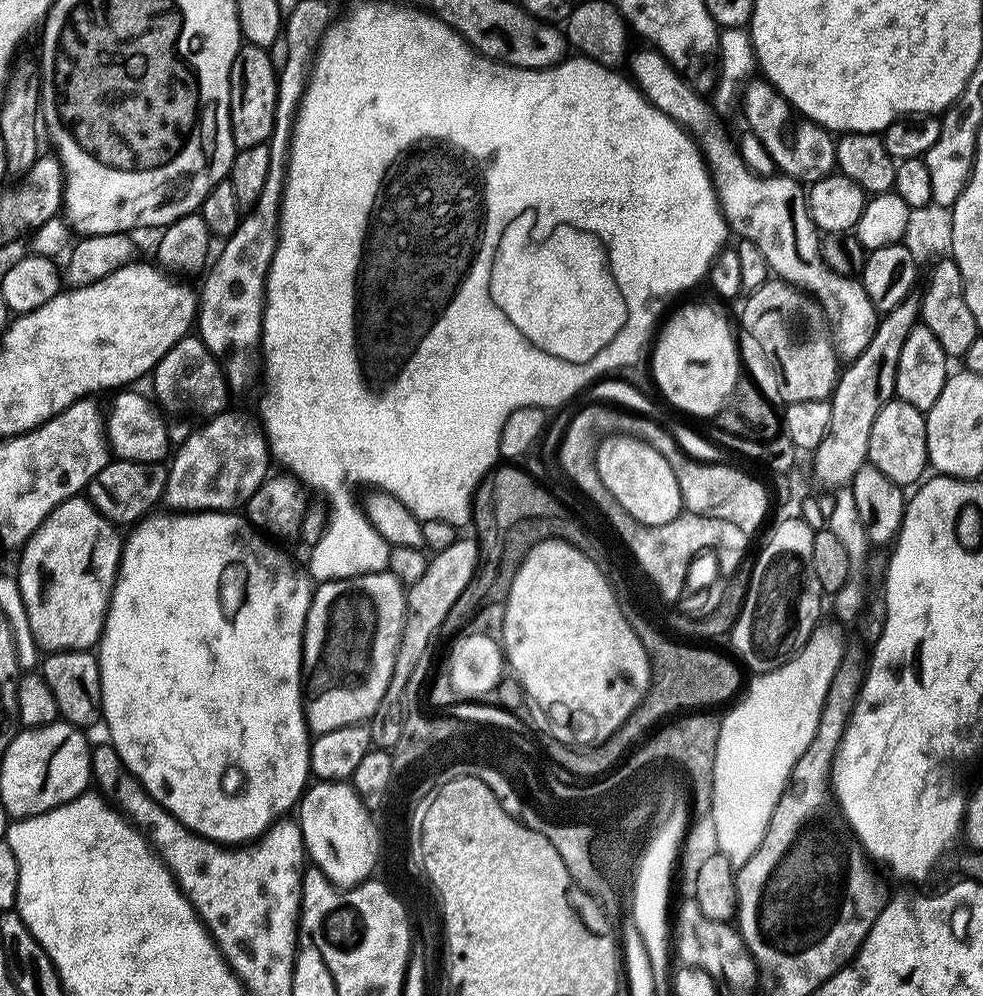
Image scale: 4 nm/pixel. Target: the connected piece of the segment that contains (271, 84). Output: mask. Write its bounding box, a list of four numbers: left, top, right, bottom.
[228,42,279,149]

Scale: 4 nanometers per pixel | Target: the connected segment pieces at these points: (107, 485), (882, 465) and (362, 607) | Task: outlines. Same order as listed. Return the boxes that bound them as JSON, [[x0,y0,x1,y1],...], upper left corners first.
[[86,458,168,526],[867,400,928,485],[302,570,408,734]]

